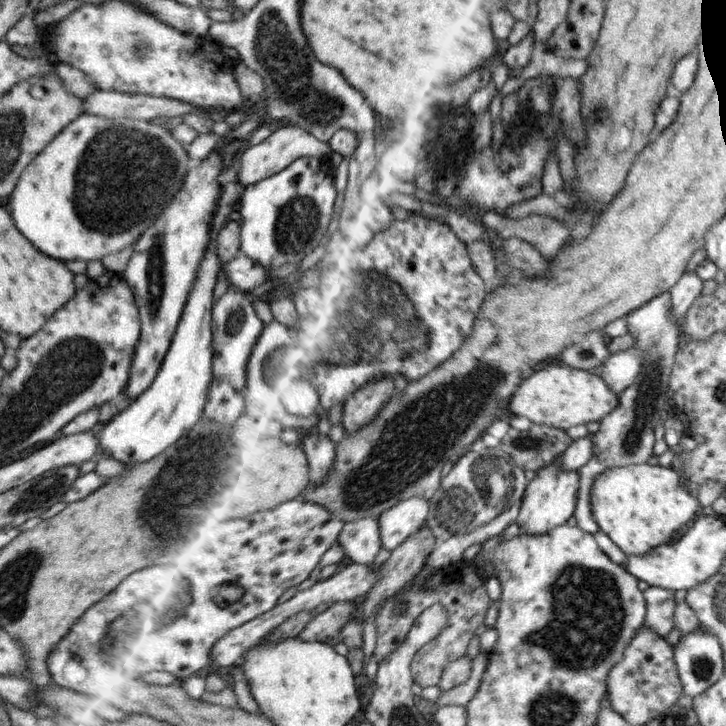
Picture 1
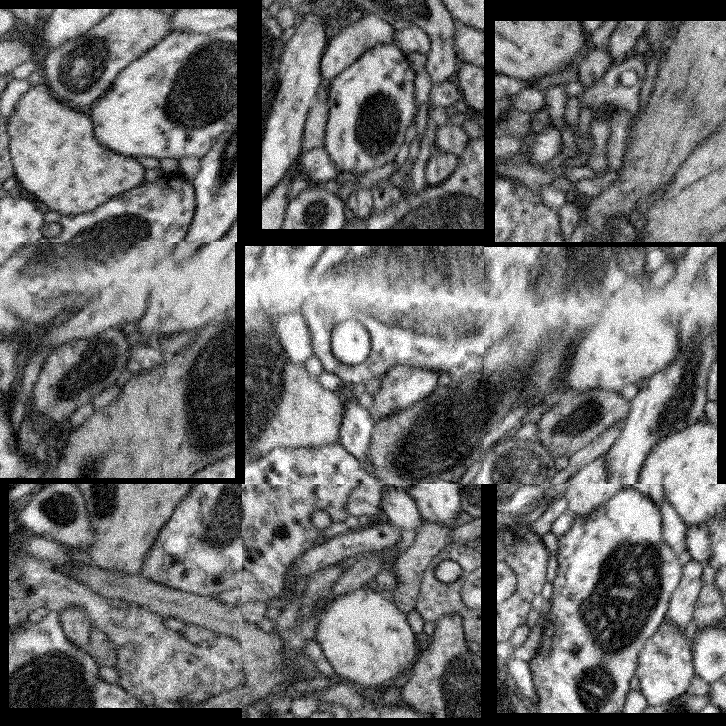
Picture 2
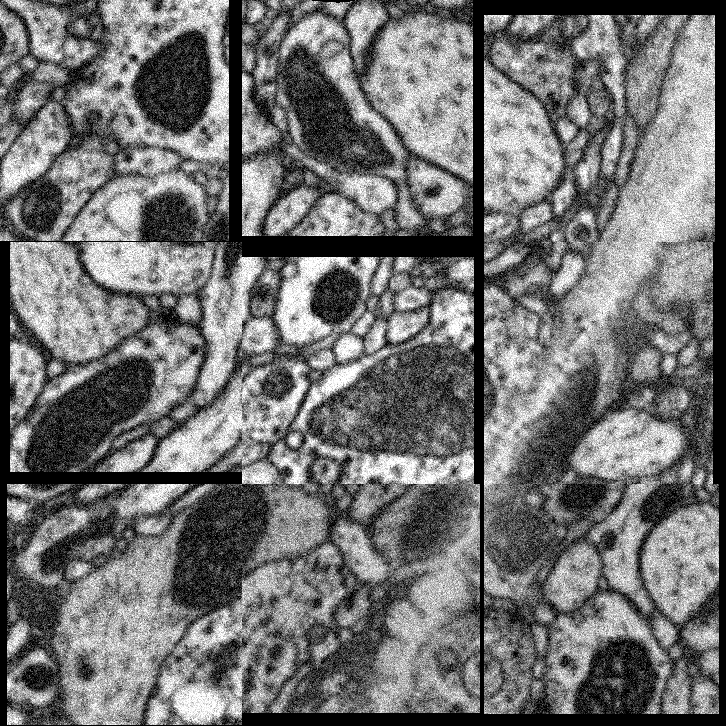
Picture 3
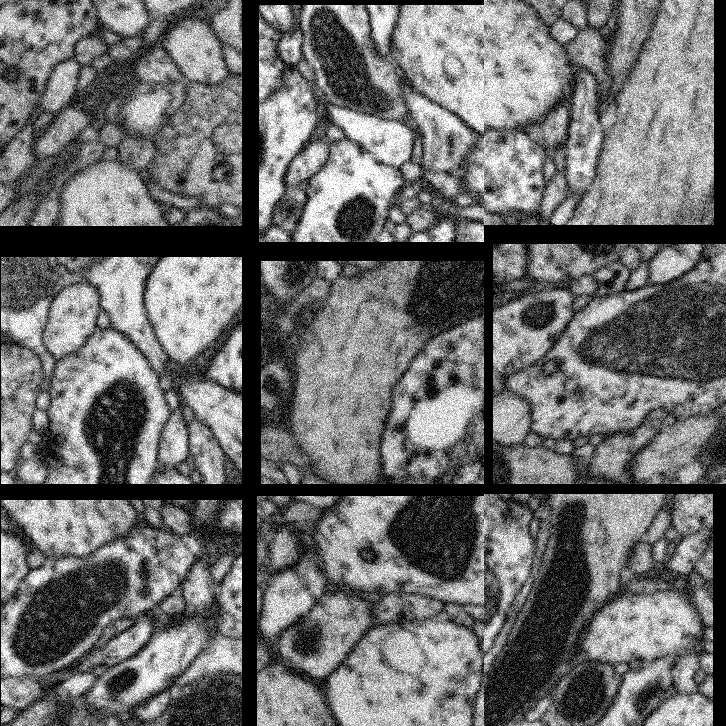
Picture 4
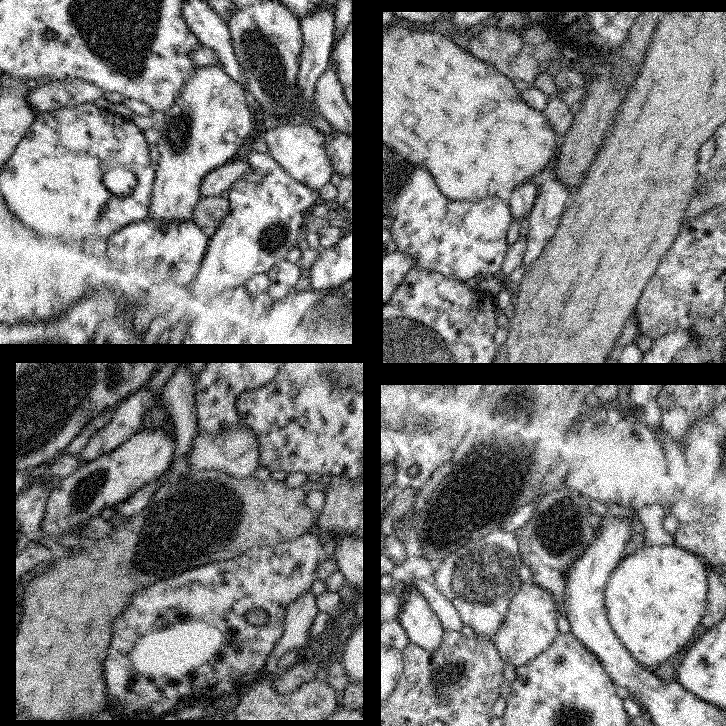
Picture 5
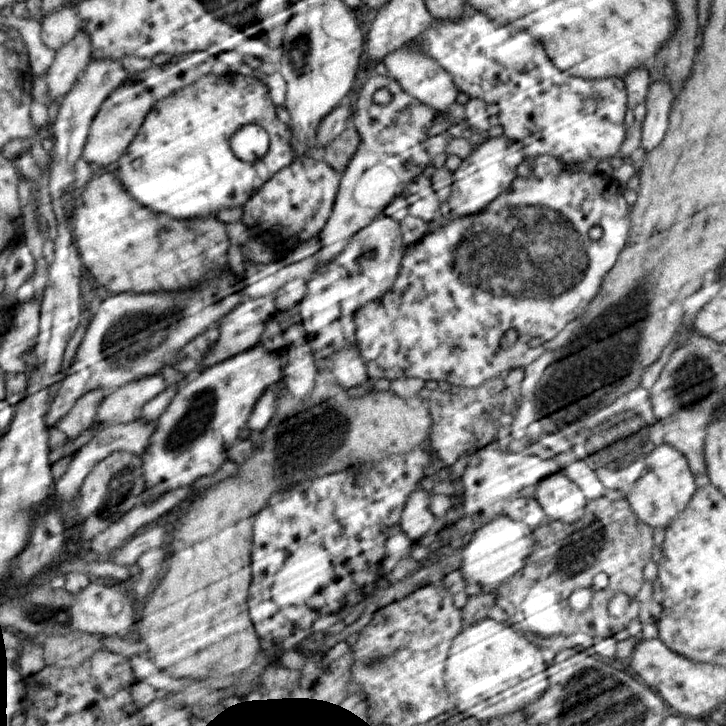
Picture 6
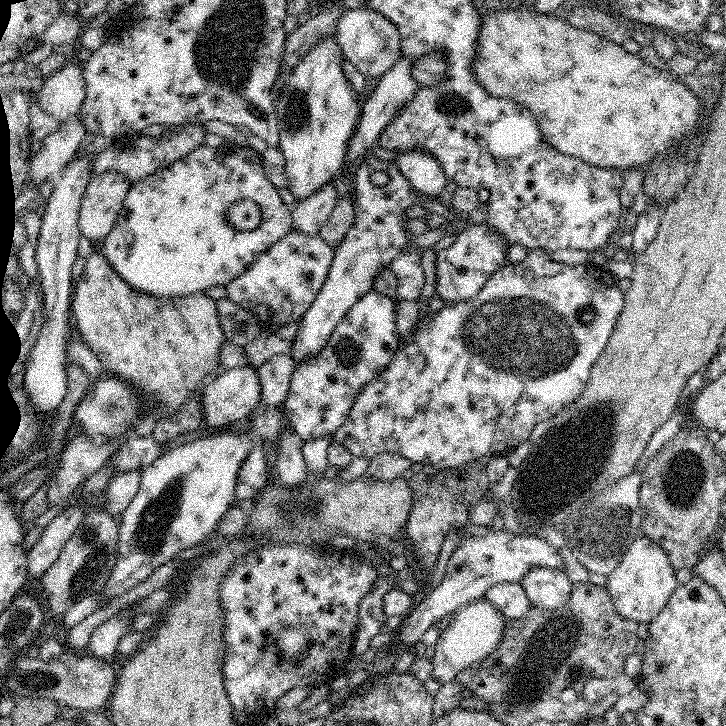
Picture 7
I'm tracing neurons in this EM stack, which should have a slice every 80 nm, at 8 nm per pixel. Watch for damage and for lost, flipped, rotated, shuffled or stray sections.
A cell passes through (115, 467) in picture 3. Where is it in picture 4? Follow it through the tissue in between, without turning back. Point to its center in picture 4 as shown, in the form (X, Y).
(123, 648)

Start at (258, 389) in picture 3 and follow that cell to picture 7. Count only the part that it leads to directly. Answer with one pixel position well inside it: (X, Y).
(322, 395)

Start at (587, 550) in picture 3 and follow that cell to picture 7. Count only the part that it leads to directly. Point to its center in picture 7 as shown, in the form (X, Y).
(644, 583)

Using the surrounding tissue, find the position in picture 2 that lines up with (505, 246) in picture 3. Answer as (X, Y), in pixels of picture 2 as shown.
(529, 142)

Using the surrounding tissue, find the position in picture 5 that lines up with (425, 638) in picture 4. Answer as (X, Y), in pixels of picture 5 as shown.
(93, 122)

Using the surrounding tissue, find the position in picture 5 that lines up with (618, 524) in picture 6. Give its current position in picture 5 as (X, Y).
(479, 662)

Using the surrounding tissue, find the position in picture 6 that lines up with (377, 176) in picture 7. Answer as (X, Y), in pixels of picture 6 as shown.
(383, 98)

